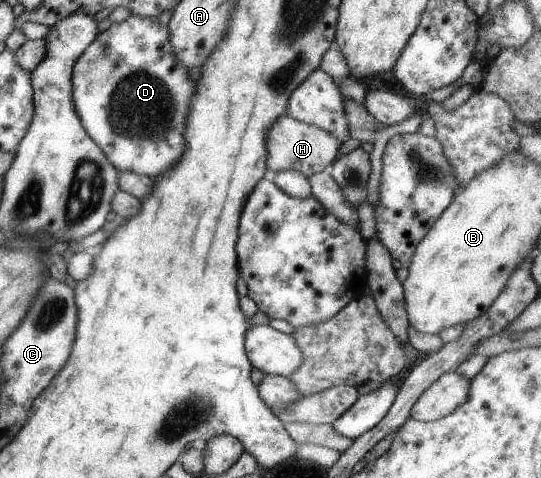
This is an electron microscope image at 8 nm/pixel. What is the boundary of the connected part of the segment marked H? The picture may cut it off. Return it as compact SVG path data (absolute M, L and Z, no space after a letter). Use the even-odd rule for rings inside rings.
M283 113L273 120L266 131L266 174L269 177L277 171L289 170L296 171L308 178L314 173L329 168L329 165L335 160L335 154L340 145L341 142L326 131L290 118Z

